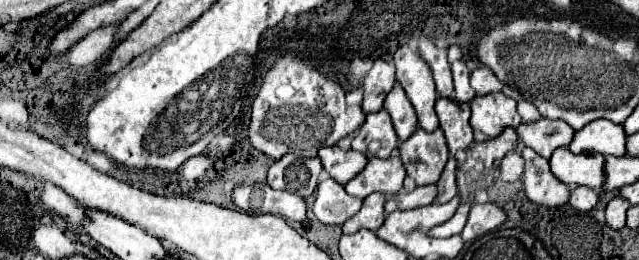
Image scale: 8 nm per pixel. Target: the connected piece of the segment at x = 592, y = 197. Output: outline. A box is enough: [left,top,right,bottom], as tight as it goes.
[568,187,598,211]

